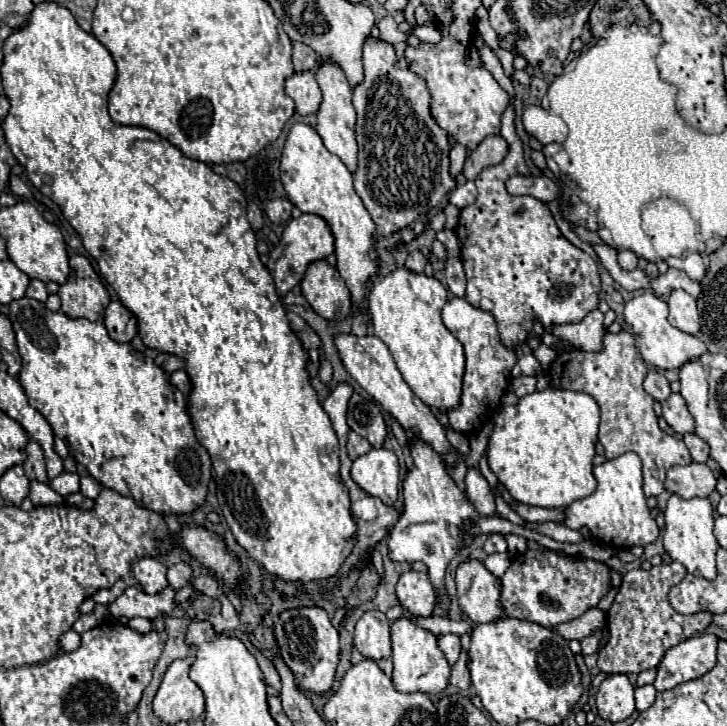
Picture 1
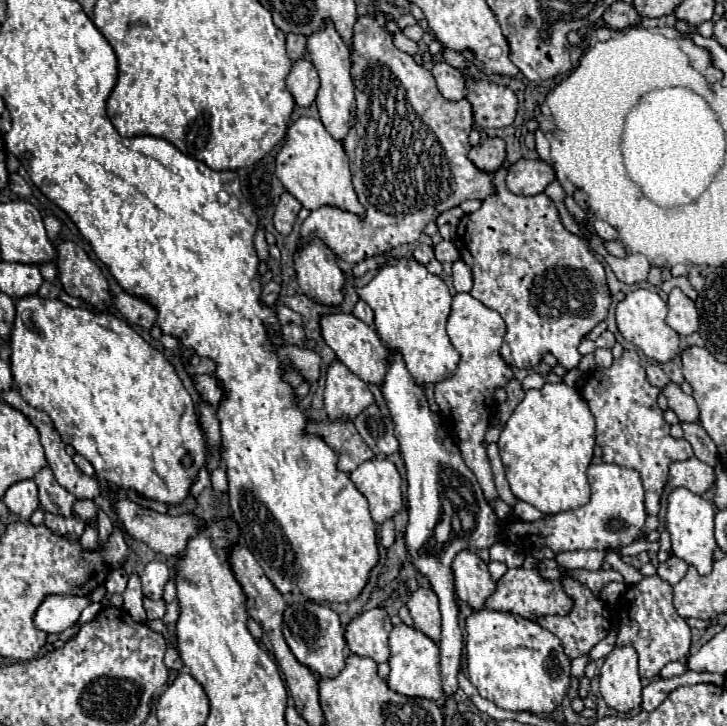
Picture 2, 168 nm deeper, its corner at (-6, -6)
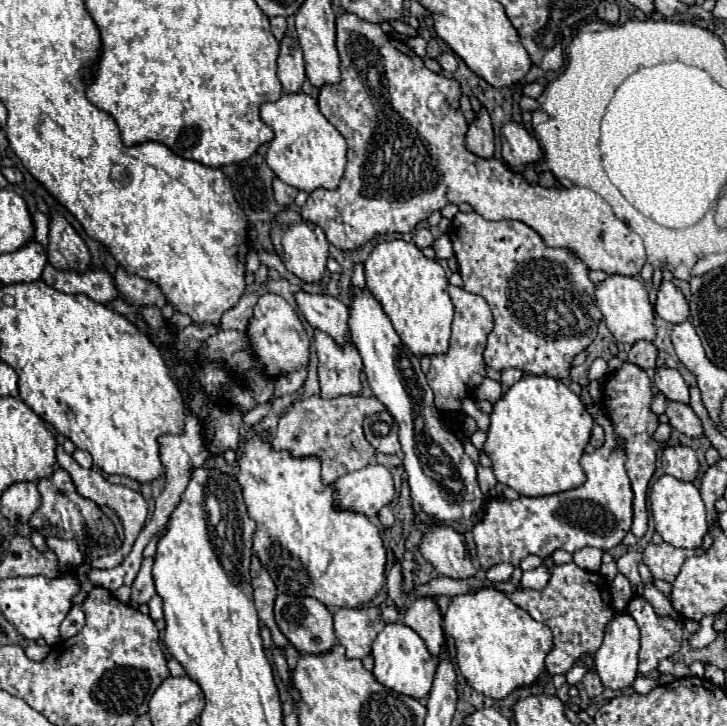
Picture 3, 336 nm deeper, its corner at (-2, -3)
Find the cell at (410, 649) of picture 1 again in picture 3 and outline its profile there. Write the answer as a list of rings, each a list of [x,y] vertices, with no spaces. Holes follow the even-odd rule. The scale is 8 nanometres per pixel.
[[[400,621],[386,625],[376,637],[376,647],[372,643],[372,657],[376,657],[376,663],[374,663],[376,679],[384,687],[388,687],[396,693],[414,697],[414,699],[428,697],[428,693],[432,689],[434,673],[436,673],[436,661],[430,655],[430,651],[426,649],[426,643],[422,641],[422,637],[414,629],[410,629],[408,625],[404,625]]]

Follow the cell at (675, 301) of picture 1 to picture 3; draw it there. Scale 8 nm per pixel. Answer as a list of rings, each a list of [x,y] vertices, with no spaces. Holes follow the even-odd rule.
[[[662,281],[662,285],[658,287],[658,299],[654,309],[658,317],[662,317],[664,321],[670,321],[672,325],[684,323],[690,317],[688,301],[684,299],[682,291],[670,281]]]

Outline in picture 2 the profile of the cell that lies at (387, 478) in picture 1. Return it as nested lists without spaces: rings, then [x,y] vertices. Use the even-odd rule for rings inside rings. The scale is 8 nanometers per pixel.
[[[372,458],[352,470],[350,480],[366,496],[376,524],[392,518],[402,508],[402,478],[390,460]]]

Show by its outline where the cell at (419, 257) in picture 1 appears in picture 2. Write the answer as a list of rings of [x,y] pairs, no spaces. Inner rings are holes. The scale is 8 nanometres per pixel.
[[[418,244],[416,250],[414,250],[414,258],[416,258],[420,264],[428,264],[428,262],[434,258],[434,248],[428,246],[428,244]]]

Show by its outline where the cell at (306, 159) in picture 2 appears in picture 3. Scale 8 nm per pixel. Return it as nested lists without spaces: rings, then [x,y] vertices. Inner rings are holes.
[[[284,93],[274,103],[260,107],[260,117],[272,127],[274,139],[268,143],[266,163],[286,185],[312,193],[318,187],[334,191],[346,165],[346,141],[338,129],[320,113],[316,99],[304,93]]]

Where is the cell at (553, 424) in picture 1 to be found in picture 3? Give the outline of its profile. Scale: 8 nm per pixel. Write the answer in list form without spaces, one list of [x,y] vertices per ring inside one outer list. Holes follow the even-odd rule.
[[[530,375],[514,383],[502,395],[502,399],[494,403],[484,451],[490,455],[492,471],[500,483],[512,487],[522,497],[546,497],[546,495],[570,491],[586,481],[586,475],[580,467],[580,457],[590,441],[592,427],[594,427],[594,419],[584,409],[580,397],[574,395],[560,379]]]

